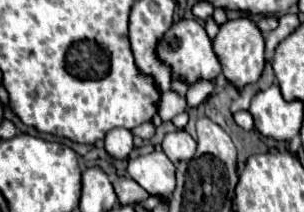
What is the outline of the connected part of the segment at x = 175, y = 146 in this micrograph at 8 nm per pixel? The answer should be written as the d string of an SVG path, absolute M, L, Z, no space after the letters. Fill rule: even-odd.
M173 131L173 133L165 135L161 147L163 147L165 155L175 165L178 165L180 161L189 161L195 155L197 143L193 141L193 137L189 133L185 133L185 131Z

